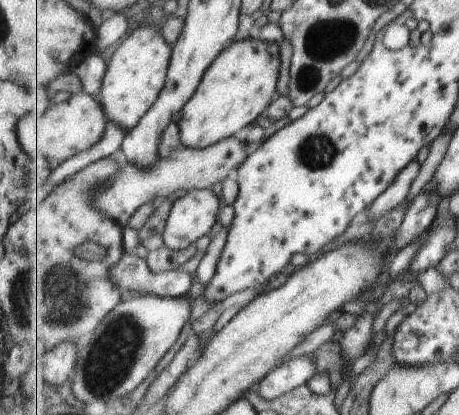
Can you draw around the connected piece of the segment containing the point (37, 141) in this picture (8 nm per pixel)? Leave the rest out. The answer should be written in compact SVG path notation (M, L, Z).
M83 92L57 97L46 114L25 115L16 126L20 147L35 160L47 157L51 162L62 164L79 153L93 148L106 134L110 120L106 108L95 94Z

